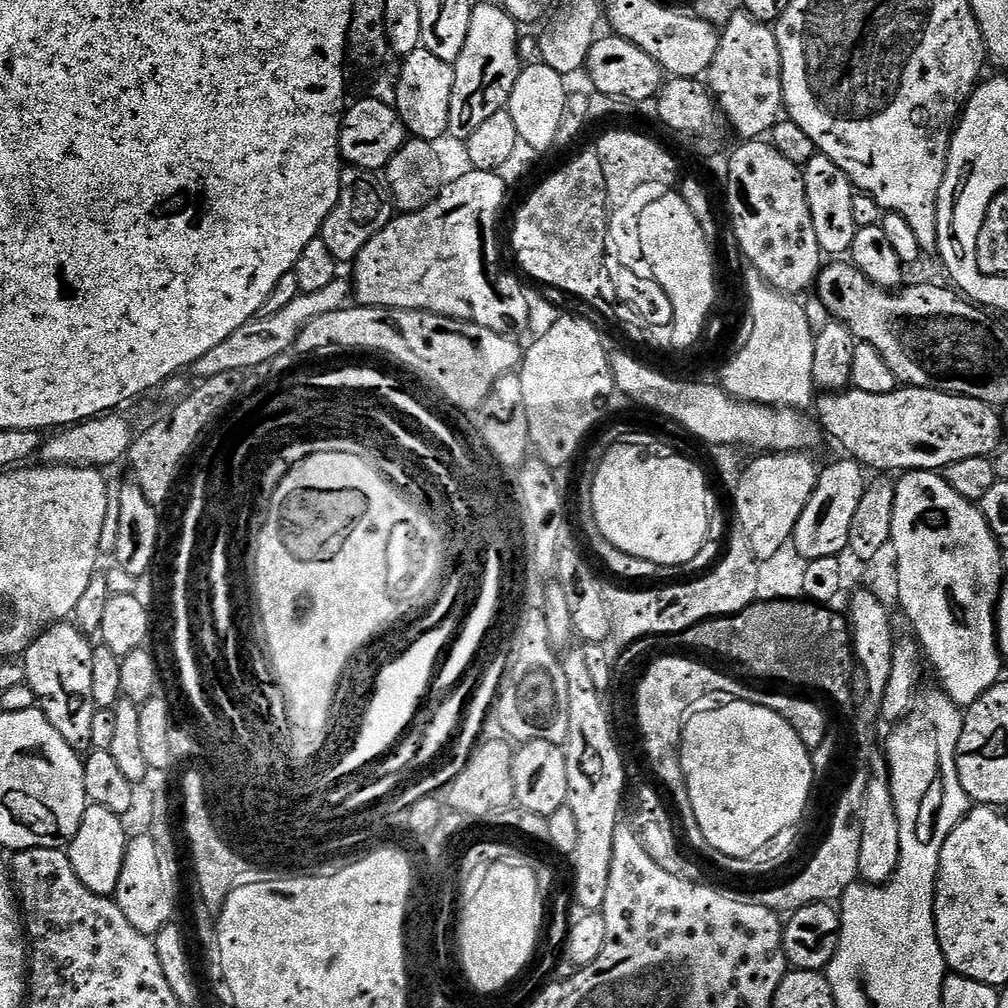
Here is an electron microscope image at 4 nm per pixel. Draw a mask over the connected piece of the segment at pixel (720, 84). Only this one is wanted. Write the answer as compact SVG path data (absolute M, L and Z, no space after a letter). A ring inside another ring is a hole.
M737 14L734 18L730 18L730 22L723 25L722 31L720 32L720 45L714 54L714 62L708 67L706 73L706 85L708 91L718 101L718 108L722 113L723 119L725 116L725 118L732 123L732 128L738 135L740 135L739 139L741 141L767 137L766 134L775 126L776 119L778 119L779 116L782 116L782 109L784 107L784 91L782 90L782 58L780 57L780 51L778 50L775 31L773 31L769 25L763 24L760 20L755 20L753 16L747 14Z

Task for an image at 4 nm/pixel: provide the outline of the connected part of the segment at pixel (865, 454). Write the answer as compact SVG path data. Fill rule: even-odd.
M898 386L890 394L834 392L821 395L815 410L819 427L827 435L829 432L851 459L865 469L877 468L880 474L936 472L950 462L991 457L1001 447L1000 416L993 405L929 388Z

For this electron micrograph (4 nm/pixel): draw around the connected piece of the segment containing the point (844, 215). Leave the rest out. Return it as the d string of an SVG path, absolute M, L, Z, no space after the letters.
M812 154L808 165L803 165L806 202L810 206L810 219L814 222L814 234L818 237L821 253L828 258L840 258L851 253L857 227L854 222L854 189L852 179L830 158Z

